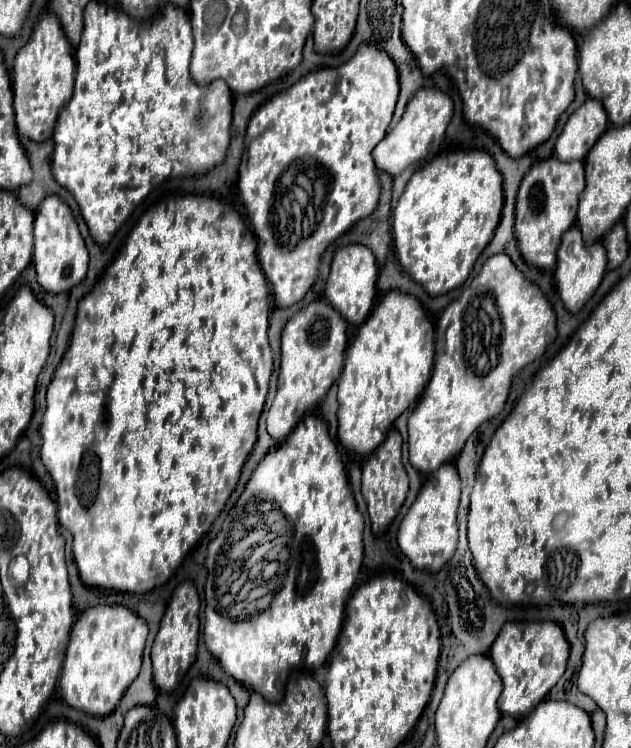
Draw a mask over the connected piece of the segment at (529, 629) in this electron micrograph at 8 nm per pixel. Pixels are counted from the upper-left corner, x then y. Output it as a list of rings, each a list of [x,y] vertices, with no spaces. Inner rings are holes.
[[[553,621],[505,623],[489,651],[489,657],[493,659],[495,669],[503,679],[499,709],[513,717],[529,715],[565,673],[569,659],[569,643],[563,629]]]

